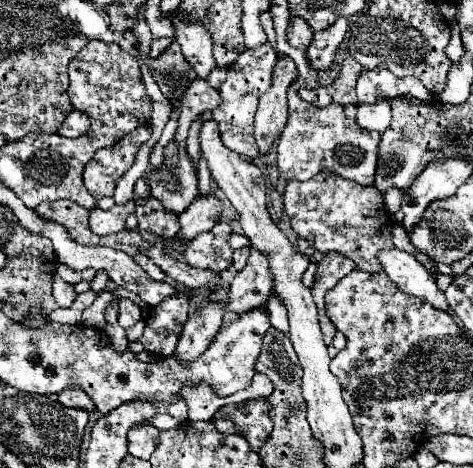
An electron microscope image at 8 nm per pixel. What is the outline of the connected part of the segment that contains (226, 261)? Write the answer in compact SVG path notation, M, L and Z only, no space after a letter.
M216 223L212 231L194 237L184 251L188 265L198 269L212 269L216 273L232 265L232 247L230 247L232 227L228 223Z

